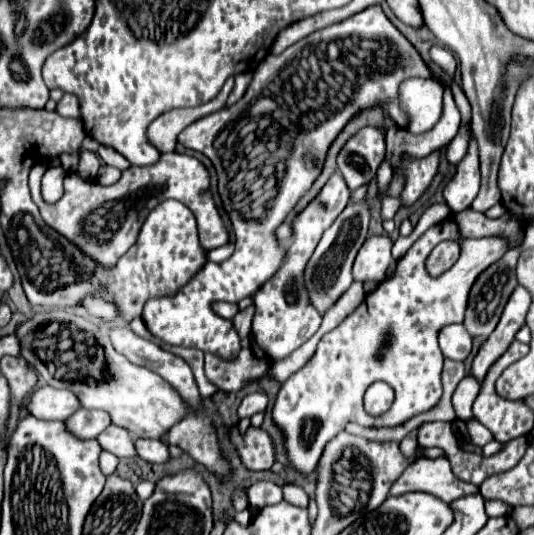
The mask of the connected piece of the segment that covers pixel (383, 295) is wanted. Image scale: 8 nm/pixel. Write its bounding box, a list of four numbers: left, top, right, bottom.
[273,220,509,472]

